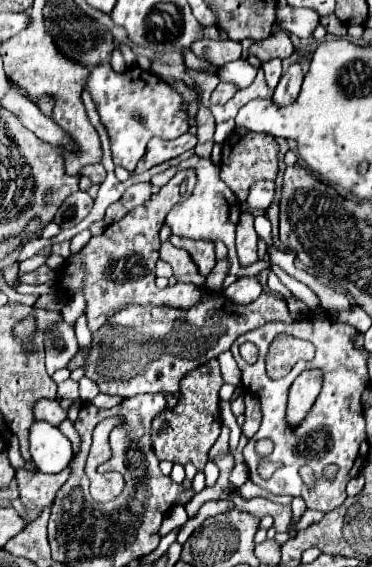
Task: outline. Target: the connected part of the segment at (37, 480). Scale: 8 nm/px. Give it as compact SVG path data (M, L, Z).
M24 469L16 471L16 481L20 489L20 499L26 505L26 509L44 509L54 501L54 495L58 489L68 481L70 469L64 469L58 475L46 475L46 473L30 473Z

